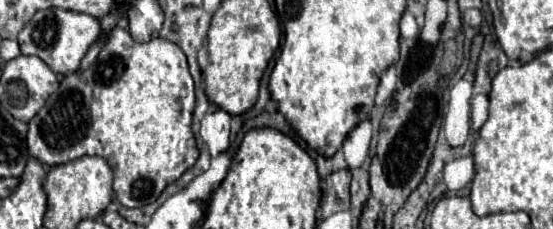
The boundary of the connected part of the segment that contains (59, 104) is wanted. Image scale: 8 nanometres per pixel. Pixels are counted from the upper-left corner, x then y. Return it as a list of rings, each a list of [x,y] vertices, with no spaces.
[[[113,27],[95,65],[83,73],[67,75],[41,107],[41,117],[37,113],[29,121],[27,147],[35,159],[51,167],[81,155],[103,157],[115,173],[113,191],[117,201],[125,207],[145,207],[197,161],[199,151],[191,129],[194,109],[195,83],[189,75],[185,53],[167,39],[155,37],[147,43],[137,43],[127,29]]]

